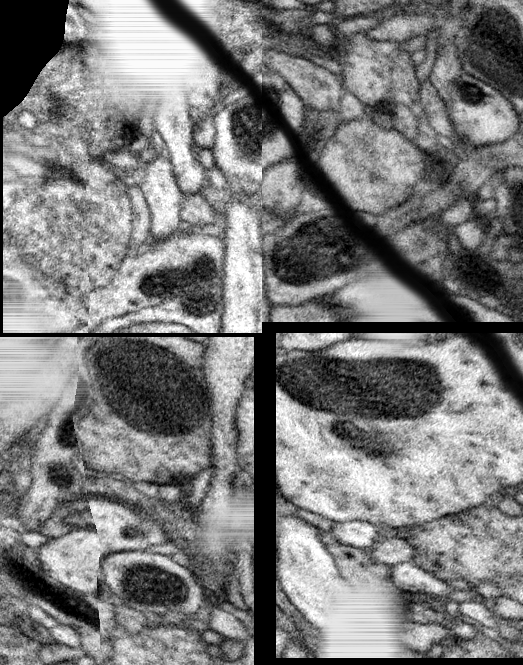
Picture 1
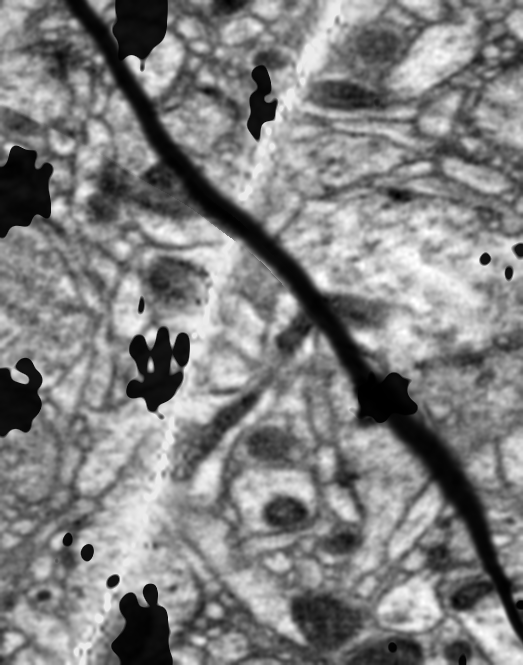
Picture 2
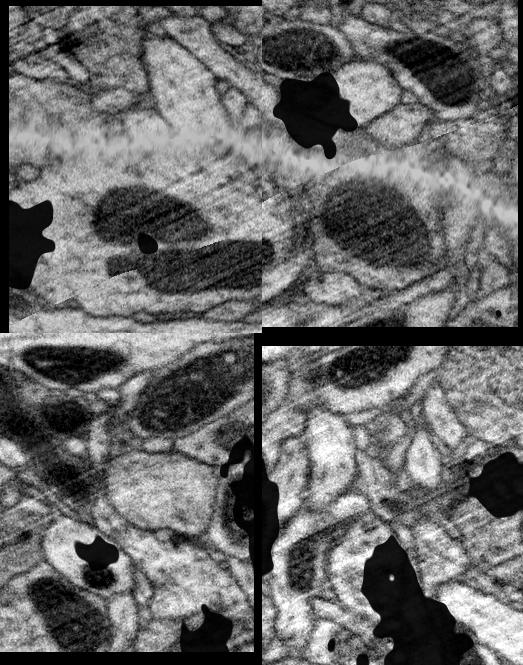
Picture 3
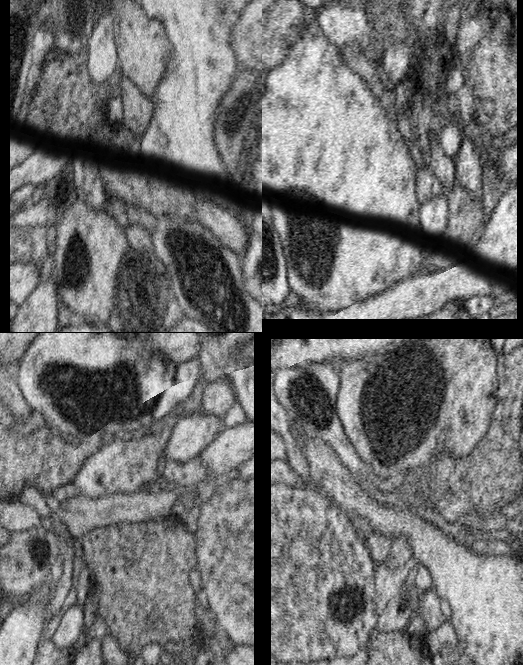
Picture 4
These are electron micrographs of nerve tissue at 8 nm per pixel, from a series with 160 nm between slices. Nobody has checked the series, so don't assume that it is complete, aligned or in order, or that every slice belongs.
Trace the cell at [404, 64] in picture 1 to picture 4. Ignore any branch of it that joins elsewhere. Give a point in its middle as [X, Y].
[19, 282]

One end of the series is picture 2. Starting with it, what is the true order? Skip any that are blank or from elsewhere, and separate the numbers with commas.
2, 4, 1, 3

